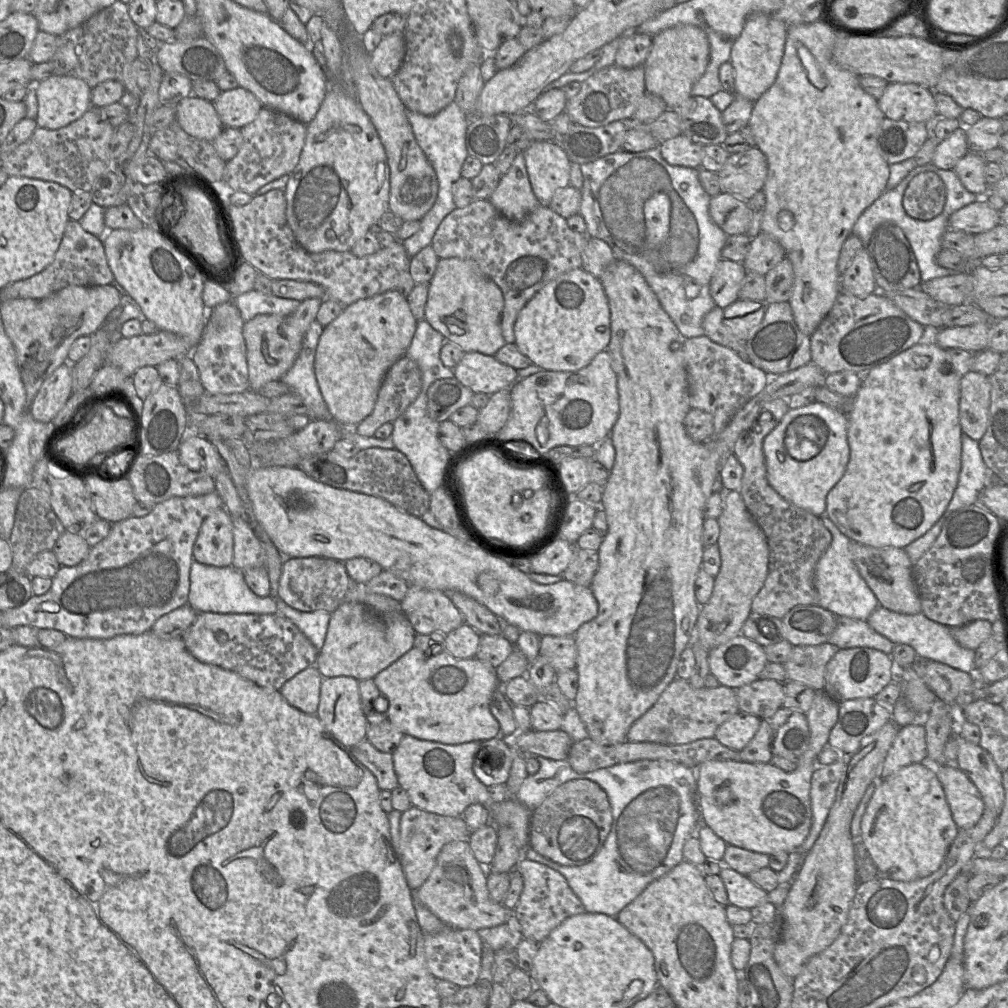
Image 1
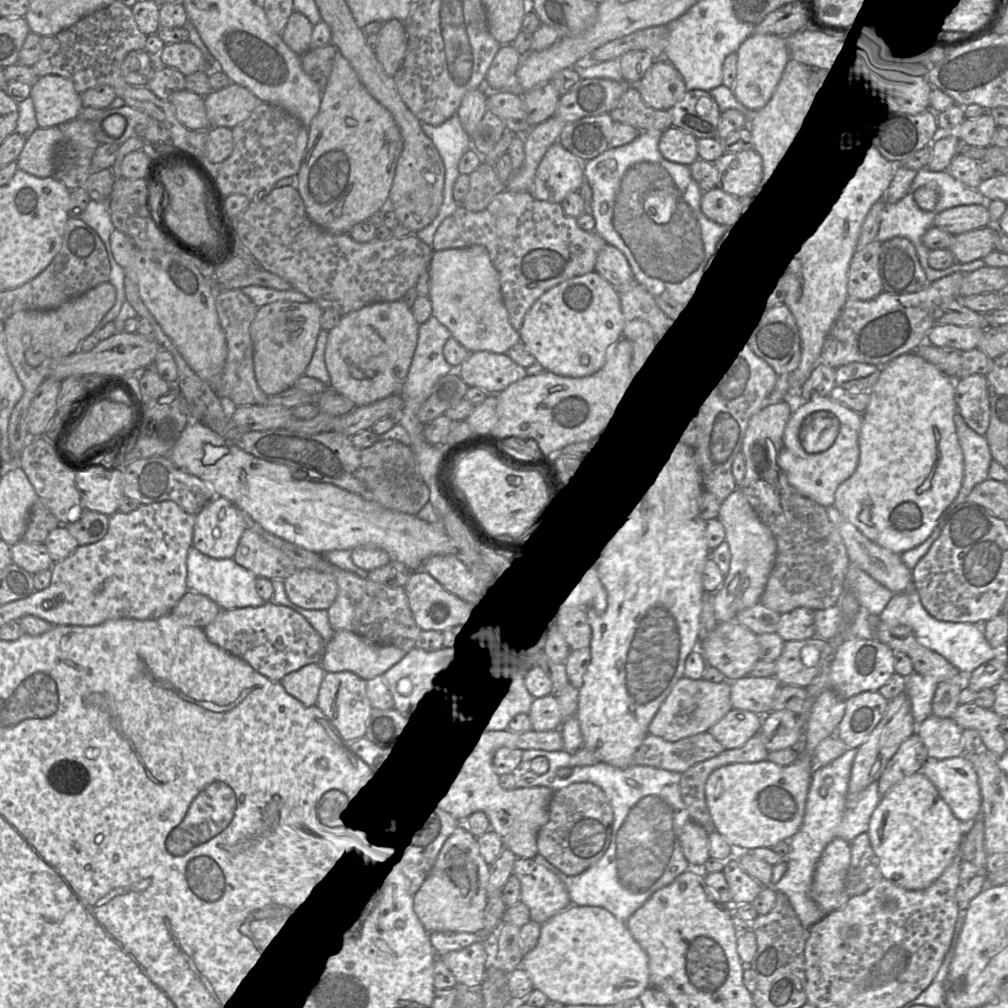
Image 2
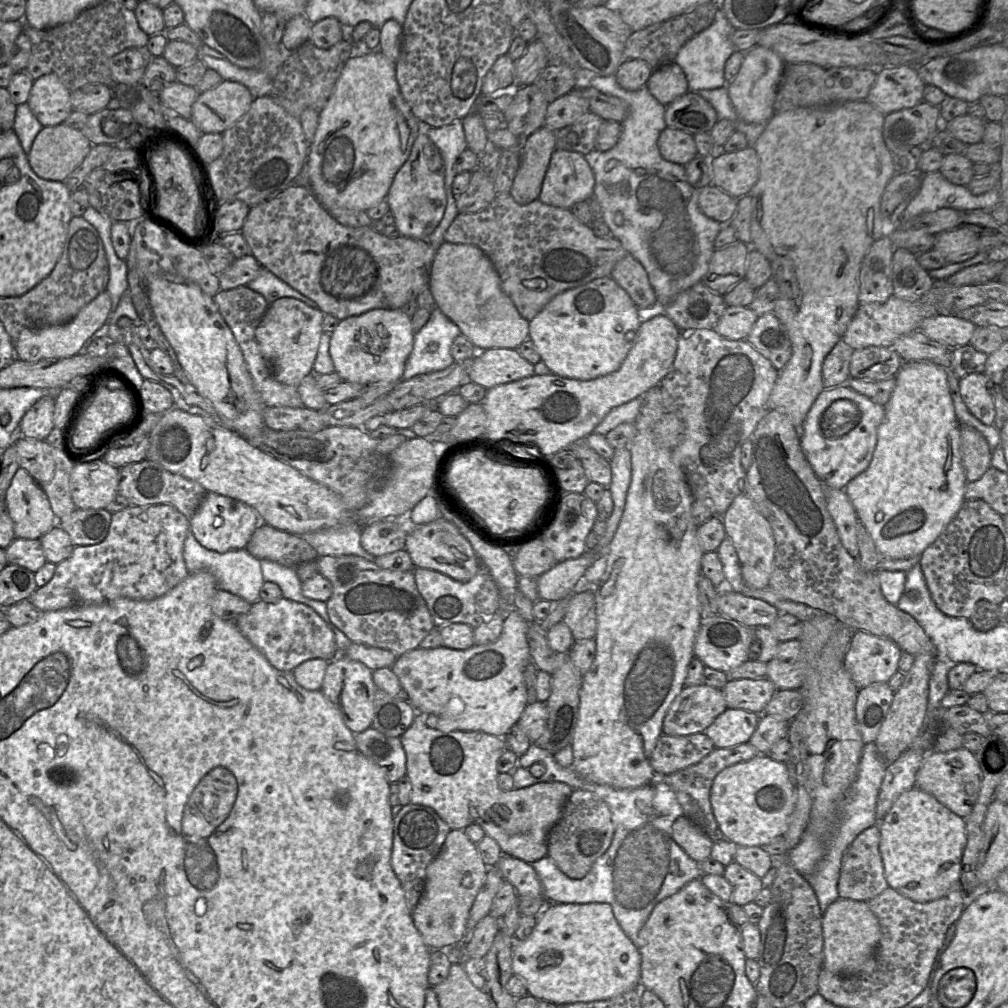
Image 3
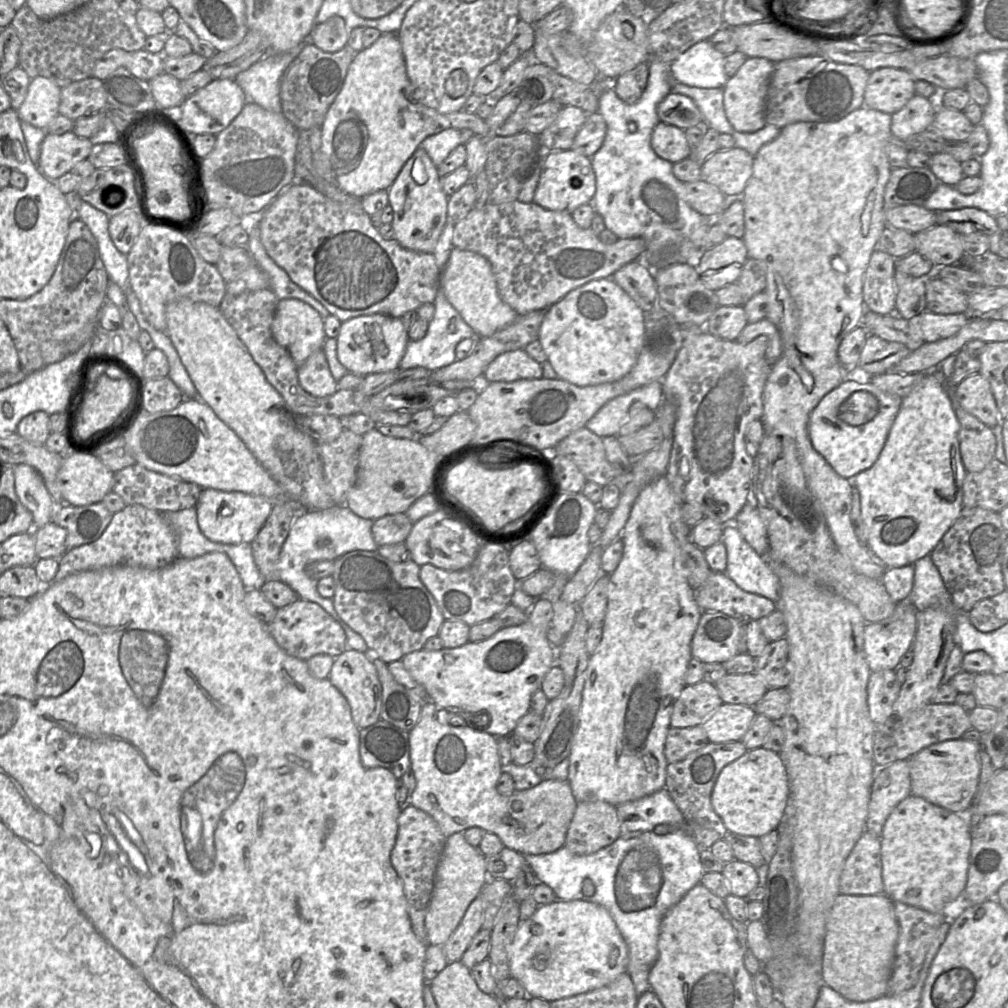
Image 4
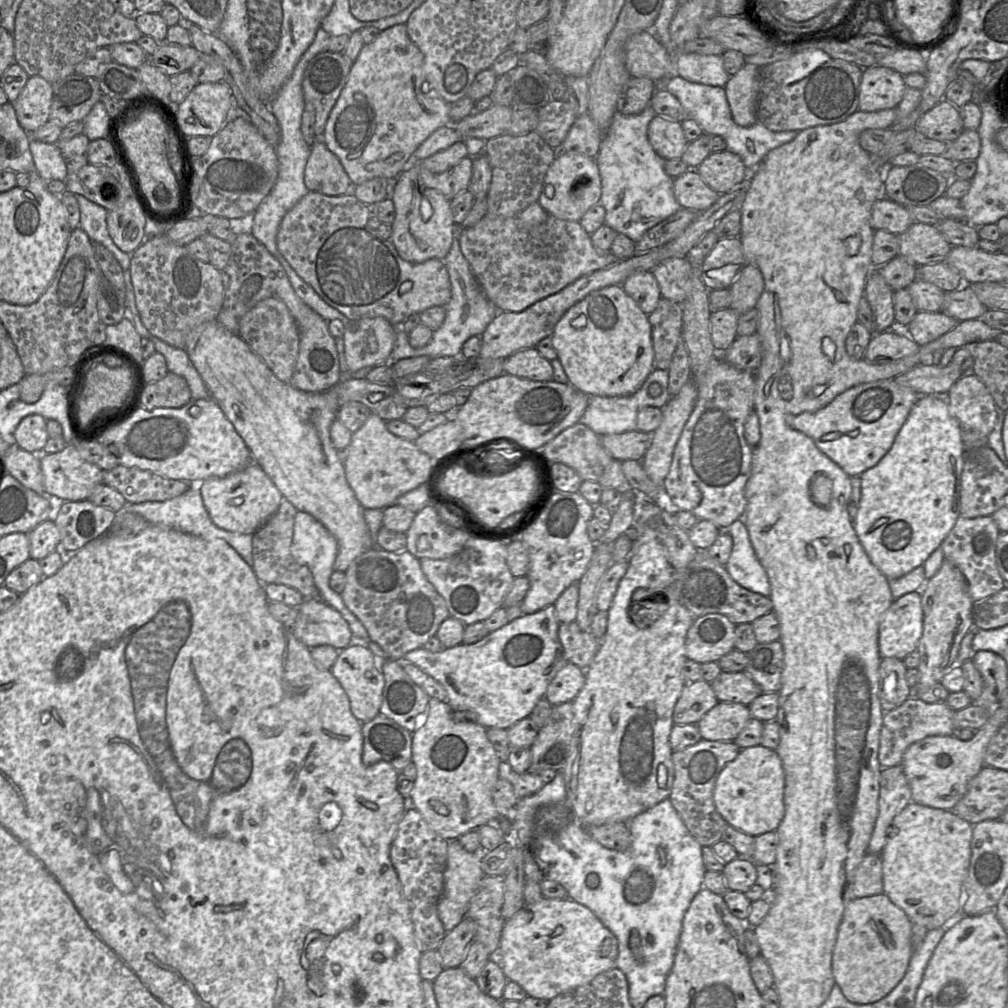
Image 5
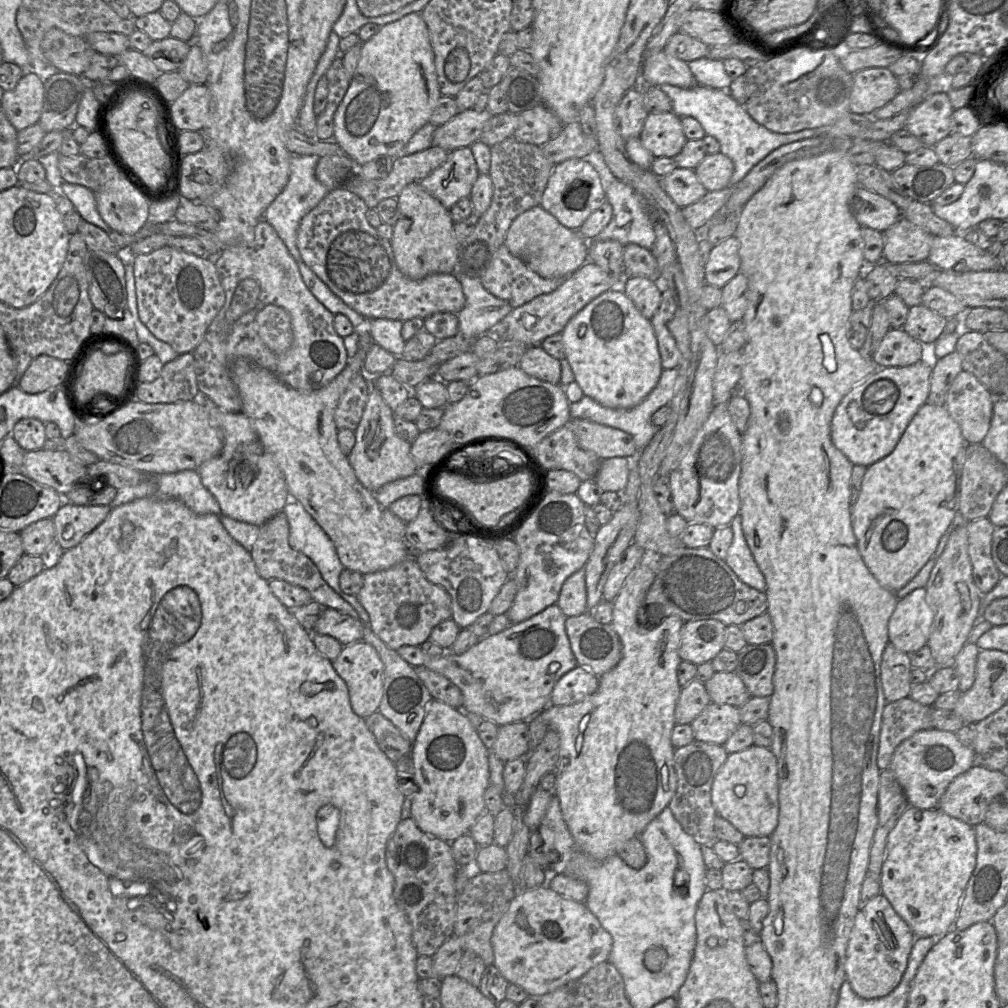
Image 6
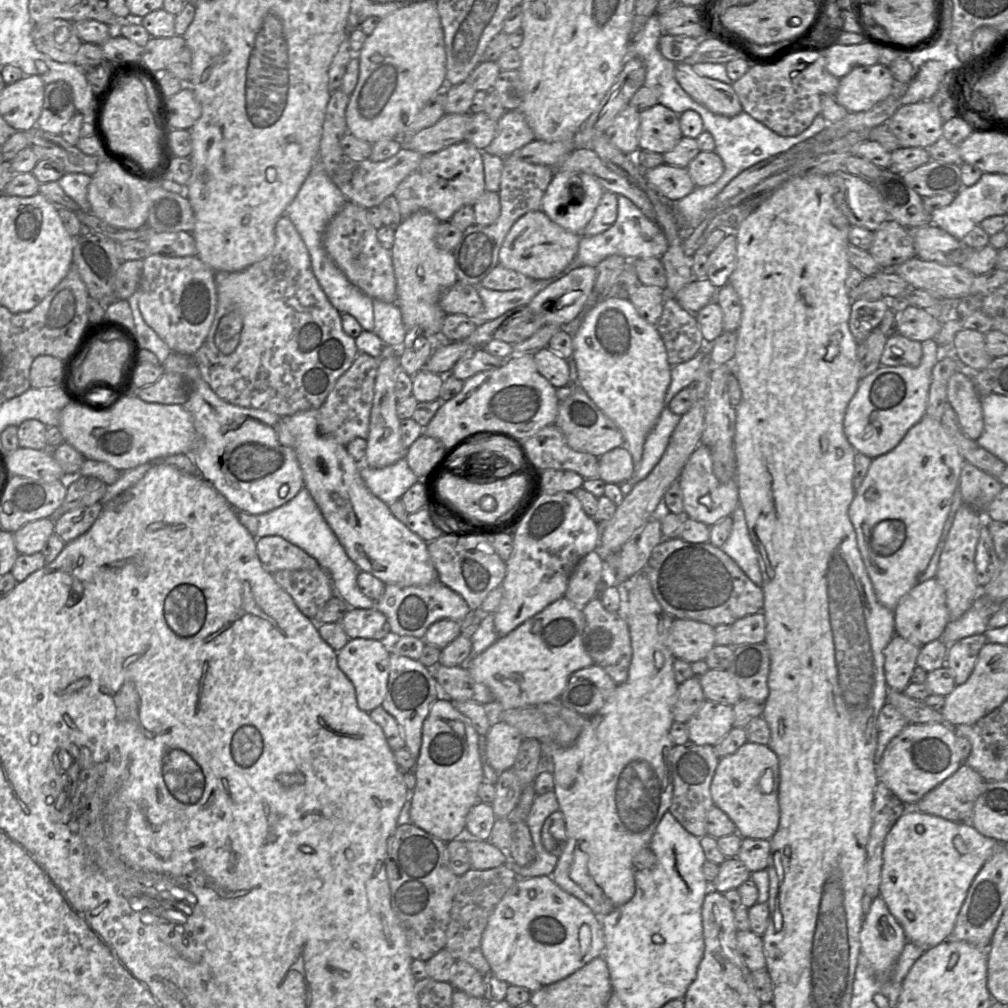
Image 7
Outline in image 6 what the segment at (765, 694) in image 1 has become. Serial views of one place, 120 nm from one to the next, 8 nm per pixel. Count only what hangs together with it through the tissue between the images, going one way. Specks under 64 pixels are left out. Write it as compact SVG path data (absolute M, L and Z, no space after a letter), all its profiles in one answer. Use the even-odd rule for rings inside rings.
M715 672L705 682L705 687L712 702L726 703L738 708L751 697L736 672Z

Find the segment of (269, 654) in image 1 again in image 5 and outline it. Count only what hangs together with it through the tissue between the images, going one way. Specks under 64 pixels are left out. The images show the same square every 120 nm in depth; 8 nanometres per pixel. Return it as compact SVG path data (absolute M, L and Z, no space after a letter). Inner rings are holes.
M305 599L298 607L295 623L288 627L309 648L330 645L337 650L349 646L352 632L347 621L321 599Z

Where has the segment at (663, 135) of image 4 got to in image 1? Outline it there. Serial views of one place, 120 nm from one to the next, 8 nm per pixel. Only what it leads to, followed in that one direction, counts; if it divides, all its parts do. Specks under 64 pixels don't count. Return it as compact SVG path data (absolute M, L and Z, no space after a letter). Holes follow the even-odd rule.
M683 134L659 142L659 147L662 157L671 165L702 168L704 146L692 142Z

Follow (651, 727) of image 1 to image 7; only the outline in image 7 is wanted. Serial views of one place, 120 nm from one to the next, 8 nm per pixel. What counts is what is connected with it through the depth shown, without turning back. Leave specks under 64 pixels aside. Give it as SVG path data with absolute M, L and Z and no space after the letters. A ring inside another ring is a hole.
M689 678L678 686L678 697L673 709L675 722L687 723L706 701L700 680Z

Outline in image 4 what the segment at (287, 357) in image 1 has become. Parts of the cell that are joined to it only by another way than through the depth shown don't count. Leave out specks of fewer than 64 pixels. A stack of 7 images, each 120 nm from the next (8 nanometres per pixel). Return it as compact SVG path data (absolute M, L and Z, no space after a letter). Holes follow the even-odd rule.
M298 299L279 300L271 325L272 336L276 342L286 348L297 367L305 363L309 356L323 348L326 334L324 318L309 304Z

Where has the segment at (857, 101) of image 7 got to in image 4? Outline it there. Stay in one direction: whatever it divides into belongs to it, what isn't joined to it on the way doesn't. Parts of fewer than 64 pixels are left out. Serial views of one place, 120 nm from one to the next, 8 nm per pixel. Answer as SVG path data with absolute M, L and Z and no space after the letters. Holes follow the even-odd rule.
M883 67L871 71L864 92L864 106L893 114L916 94L915 79L908 70Z

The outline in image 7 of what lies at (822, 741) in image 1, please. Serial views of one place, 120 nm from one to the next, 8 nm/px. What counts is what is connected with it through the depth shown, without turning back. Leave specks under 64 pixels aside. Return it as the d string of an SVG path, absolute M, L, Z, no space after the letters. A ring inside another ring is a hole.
M744 743L734 753L720 757L710 785L714 806L721 809L735 824L742 838L768 839L774 835L780 819L779 808L780 772L777 755L767 744Z

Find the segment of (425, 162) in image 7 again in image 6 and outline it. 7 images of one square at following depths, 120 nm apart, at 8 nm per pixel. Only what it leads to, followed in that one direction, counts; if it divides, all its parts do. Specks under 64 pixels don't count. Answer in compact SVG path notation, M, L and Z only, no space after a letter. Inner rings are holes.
M469 146L449 152L446 161L419 183L450 210L460 199L470 197L479 174Z

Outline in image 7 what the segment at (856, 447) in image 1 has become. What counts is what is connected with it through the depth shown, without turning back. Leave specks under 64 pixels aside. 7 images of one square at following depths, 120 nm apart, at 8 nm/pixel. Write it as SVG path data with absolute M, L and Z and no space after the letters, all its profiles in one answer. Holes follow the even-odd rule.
M924 416L890 452L872 459L849 507L862 560L881 604L894 609L919 582L942 535L965 460L940 420Z

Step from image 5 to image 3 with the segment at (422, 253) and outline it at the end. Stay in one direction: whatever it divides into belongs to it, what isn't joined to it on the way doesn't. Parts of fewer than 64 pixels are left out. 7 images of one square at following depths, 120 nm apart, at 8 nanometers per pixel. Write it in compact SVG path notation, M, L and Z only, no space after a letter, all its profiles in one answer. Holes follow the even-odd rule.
M420 132L386 197L395 217L394 224L402 236L428 241L445 212L447 198L444 179L445 165L439 149L425 132Z

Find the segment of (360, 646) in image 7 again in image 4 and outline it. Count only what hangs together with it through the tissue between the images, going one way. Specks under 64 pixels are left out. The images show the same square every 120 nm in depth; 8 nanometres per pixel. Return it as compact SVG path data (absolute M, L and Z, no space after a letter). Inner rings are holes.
M345 650L335 657L328 679L347 700L352 719L359 729L364 729L380 720L382 686L369 652Z

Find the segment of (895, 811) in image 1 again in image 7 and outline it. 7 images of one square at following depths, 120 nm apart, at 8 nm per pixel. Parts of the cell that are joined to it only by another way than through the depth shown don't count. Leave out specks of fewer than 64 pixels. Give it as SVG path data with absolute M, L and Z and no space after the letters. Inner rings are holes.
M907 809L894 823L888 832L883 848L883 866L881 872L880 896L884 899L888 909L902 926L907 942L915 943L921 947L934 947L951 938L956 920L968 890L983 867L983 865L1000 849L1003 844L978 832L970 823L957 823L945 818L926 814L915 809Z

